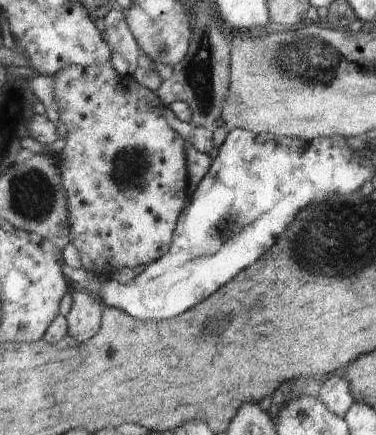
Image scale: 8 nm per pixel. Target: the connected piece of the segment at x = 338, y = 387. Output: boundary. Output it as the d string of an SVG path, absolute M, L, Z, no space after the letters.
M337 374L329 376L329 379L322 384L317 400L323 402L327 406L327 410L331 410L333 414L337 414L341 418L344 418L349 408L355 403L349 380L345 380L341 375L337 376Z

